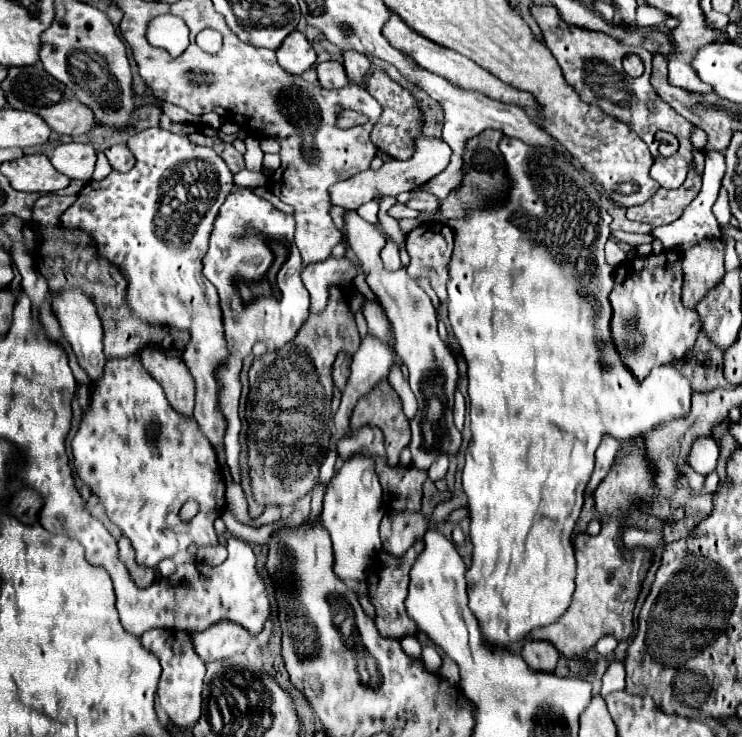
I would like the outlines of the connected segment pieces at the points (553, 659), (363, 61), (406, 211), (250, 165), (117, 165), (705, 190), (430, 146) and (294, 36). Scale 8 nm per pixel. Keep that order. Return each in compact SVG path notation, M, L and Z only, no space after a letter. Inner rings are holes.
M527 640L521 650L523 660L533 668L541 672L553 672L559 662L559 652L551 642L543 640Z
M343 50L343 66L347 68L347 76L351 80L351 84L361 84L365 72L369 70L371 62L367 60L367 56L363 56L361 52L355 50Z
M396 203L394 206L392 206L388 210L388 214L397 220L403 219L403 218L419 217L419 212L411 208L408 208L406 205L400 205L400 203Z
M249 136L245 140L247 150L245 150L245 165L248 170L260 171L261 162L263 162L263 152L259 148L259 140L255 136Z
M125 144L107 148L107 150L105 150L105 156L107 156L111 168L117 170L117 172L129 172L129 170L133 168L133 164L135 164L135 158L133 158L133 154L127 150Z
M707 152L705 154L705 172L703 172L703 186L701 186L701 192L699 196L685 208L685 212L681 214L681 218L677 218L675 222L671 224L665 224L665 226L659 226L653 230L655 238L663 238L663 246L665 250L667 248L679 248L681 252L699 244L699 240L711 240L711 238L721 238L721 228L711 212L711 206L713 202L717 200L717 194L719 194L719 188L721 188L721 178L725 174L725 158L721 152Z
M419 132L419 136L415 136L415 152L409 160L389 160L383 164L383 168L379 172L367 170L357 174L351 180L339 182L335 186L329 188L331 192L331 200L337 206L343 206L347 210L357 210L361 204L369 202L375 194L383 194L383 196L399 196L401 192L409 192L415 186L431 180L433 176L437 176L439 172L443 172L449 166L451 160L451 148L445 140L441 138L433 138L433 136L425 136L423 132Z
M299 30L291 32L291 36L287 36L275 52L277 52L279 66L291 74L305 72L311 64L315 64L315 58L317 58L307 36Z

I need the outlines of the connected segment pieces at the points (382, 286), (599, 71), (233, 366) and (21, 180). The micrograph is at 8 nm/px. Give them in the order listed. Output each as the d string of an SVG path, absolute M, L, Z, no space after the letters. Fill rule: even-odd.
M349 212L345 216L345 236L349 240L349 246L361 260L361 266L367 274L367 284L377 296L377 300L383 304L393 330L395 330L395 354L407 364L409 368L409 386L417 398L417 414L409 422L411 426L411 458L413 466L417 468L417 454L427 454L427 446L437 446L439 436L447 436L447 442L461 438L461 432L453 424L453 394L457 390L457 364L453 354L449 352L447 344L437 334L437 314L429 300L429 296L417 286L417 280L407 276L405 268L397 272L389 272L383 268L383 262L379 258L379 252L385 244L385 234L373 226L367 224L363 218L357 216L357 212ZM419 426L429 426L425 430L419 430Z
M539 4L531 6L531 14L539 22L547 48L557 58L567 84L571 84L575 88L575 92L579 94L579 98L583 102L595 104L605 114L611 114L611 116L619 118L623 124L627 124L651 150L651 156L655 160L651 166L651 176L663 188L679 188L683 184L683 180L687 178L687 172L693 164L693 152L699 150L691 142L691 132L695 130L695 124L691 124L683 116L675 114L673 108L669 104L665 104L657 96L657 92L651 88L651 84L649 84L651 54L643 48L633 48L633 52L643 60L645 72L639 78L631 78L623 72L621 60L623 60L623 54L627 52L627 48L623 48L623 44L619 44L619 40L611 40L611 36L603 36L603 32L587 32L583 28L571 28L569 24L563 24L559 20L559 12L555 12L553 6L539 6ZM659 130L671 132L673 136L677 136L677 140L679 140L677 154L673 154L669 158L659 154L657 142L655 142L655 134Z
M239 188L231 192L221 206L209 250L203 258L203 274L209 282L215 284L221 298L225 338L229 348L227 362L219 368L219 406L227 418L225 432L225 454L227 466L231 468L233 480L241 484L241 464L239 464L239 394L241 394L241 362L251 352L255 342L265 342L269 348L283 348L289 340L295 338L299 328L309 316L311 296L301 282L301 256L293 242L295 218L277 210L271 202L255 196L249 188ZM275 248L283 250L283 258L277 258Z
M43 154L23 156L13 162L1 164L1 174L11 182L11 188L19 192L37 192L37 194L49 194L65 188L69 184L69 178L57 172L49 158Z

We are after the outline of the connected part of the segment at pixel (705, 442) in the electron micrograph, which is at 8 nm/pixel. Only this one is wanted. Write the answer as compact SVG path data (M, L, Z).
M702 436L693 443L687 463L695 472L709 474L711 470L715 470L717 458L719 458L717 442L711 436Z

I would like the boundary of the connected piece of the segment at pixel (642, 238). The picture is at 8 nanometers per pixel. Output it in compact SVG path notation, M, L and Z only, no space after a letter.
M623 231L611 232L611 236L615 237L618 240L624 241L632 246L637 246L643 243L651 244L651 235L650 234L633 234Z

